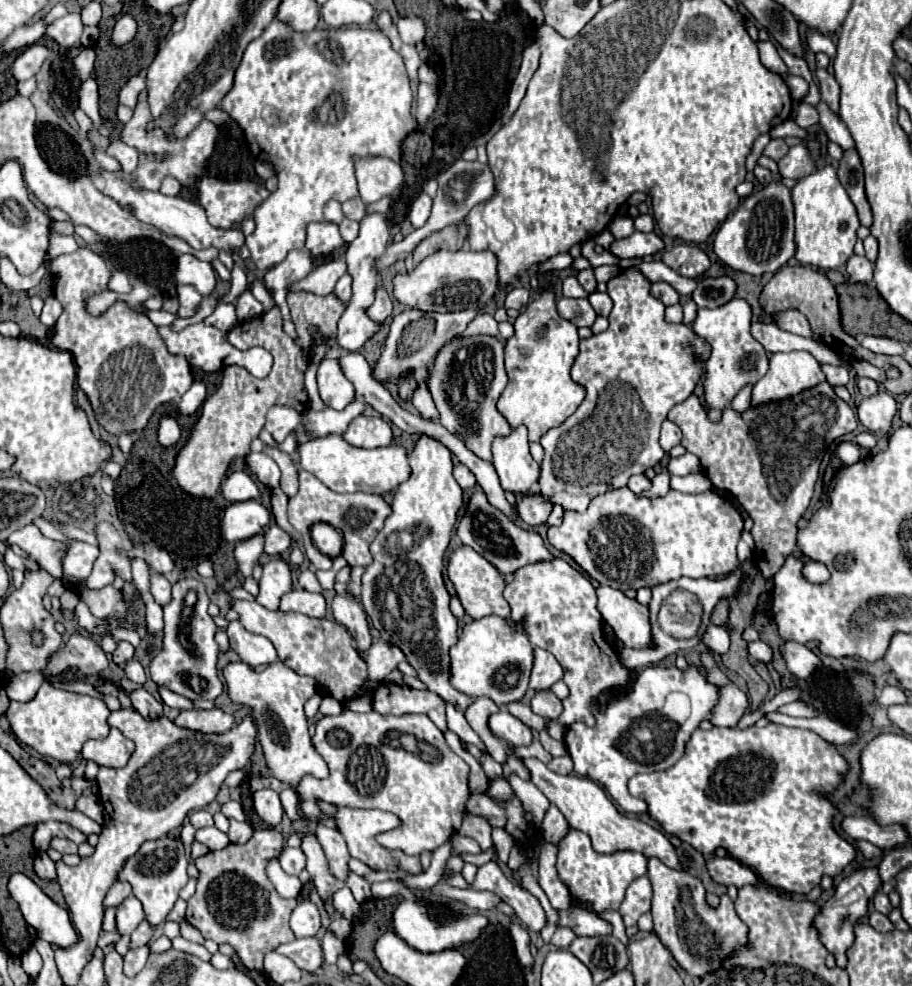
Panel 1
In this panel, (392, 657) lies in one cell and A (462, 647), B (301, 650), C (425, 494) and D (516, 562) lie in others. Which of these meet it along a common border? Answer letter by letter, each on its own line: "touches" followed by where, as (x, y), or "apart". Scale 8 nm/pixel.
A: apart
B: touches (366, 670)
C: touches (396, 647)
D: apart

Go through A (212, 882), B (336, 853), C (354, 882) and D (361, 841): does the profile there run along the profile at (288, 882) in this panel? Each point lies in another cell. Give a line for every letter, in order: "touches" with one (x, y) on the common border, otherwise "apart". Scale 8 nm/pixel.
A: touches (272, 882)
B: apart
C: apart
D: apart

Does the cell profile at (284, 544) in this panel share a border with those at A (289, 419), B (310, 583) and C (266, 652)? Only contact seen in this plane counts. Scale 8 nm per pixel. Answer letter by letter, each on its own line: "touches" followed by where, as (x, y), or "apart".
A: apart
B: apart
C: apart

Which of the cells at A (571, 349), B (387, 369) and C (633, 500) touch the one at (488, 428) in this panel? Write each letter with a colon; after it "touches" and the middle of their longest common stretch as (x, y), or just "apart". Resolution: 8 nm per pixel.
A: touches (504, 389)
B: touches (439, 349)
C: apart

